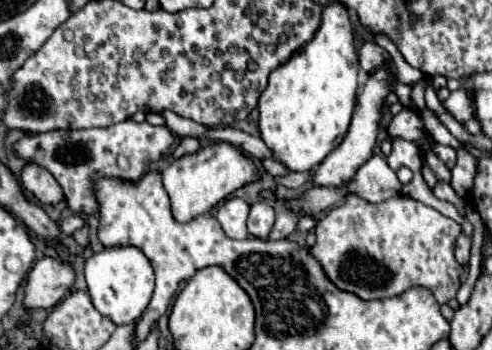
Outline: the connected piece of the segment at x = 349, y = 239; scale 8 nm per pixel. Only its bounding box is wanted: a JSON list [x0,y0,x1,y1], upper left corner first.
[310,193,462,305]

